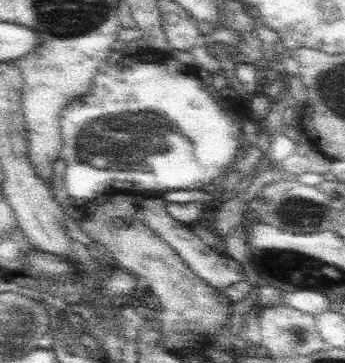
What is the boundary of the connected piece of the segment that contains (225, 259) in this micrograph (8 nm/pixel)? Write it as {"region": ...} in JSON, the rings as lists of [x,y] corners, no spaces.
{"region":[[[148,198],[140,209],[145,214],[145,222],[157,232],[176,252],[182,257],[190,269],[197,275],[210,283],[215,289],[224,289],[232,284],[246,280],[245,271],[238,261],[230,257],[224,250],[209,247],[192,229],[185,223],[176,220],[169,212],[164,198]]]}

